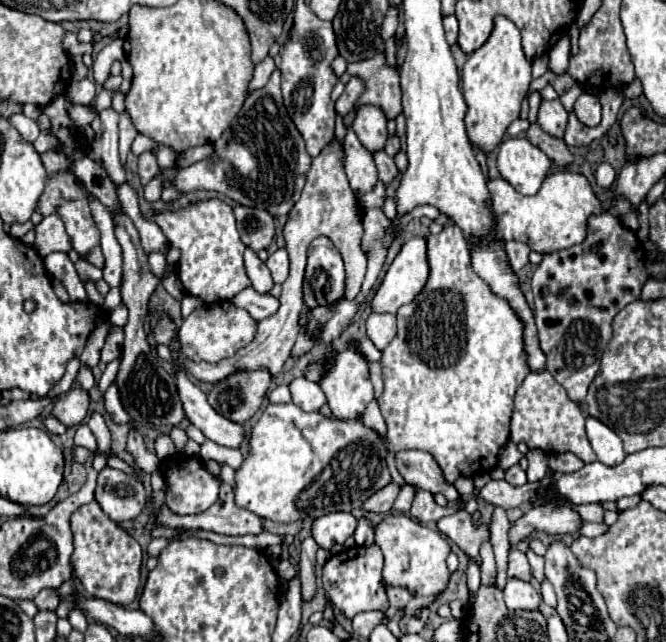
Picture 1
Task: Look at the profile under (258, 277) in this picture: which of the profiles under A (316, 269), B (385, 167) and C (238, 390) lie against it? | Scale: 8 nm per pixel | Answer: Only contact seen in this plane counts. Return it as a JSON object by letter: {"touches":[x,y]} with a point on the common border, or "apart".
{"A":"apart","B":"apart","C":"apart"}

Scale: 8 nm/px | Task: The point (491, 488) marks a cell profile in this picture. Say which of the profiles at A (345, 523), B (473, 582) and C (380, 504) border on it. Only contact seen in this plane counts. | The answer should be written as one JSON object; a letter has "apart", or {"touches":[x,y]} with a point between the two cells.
{"A":"apart","B":"apart","C":"apart"}

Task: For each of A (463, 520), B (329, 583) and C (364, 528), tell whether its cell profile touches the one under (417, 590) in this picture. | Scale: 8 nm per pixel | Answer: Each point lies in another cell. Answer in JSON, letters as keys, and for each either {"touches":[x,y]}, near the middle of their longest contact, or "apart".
{"A":{"touches":[441,533]},"B":{"touches":[383,559]},"C":{"touches":[373,534]}}

